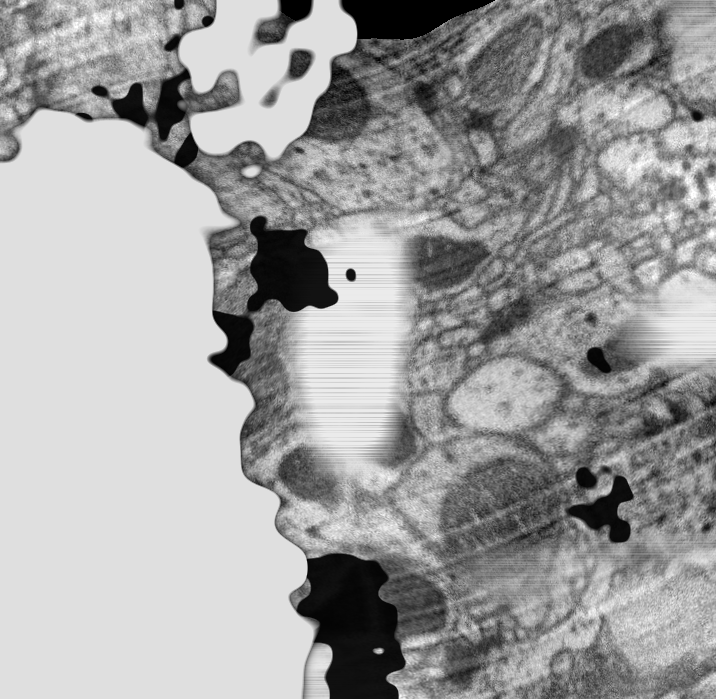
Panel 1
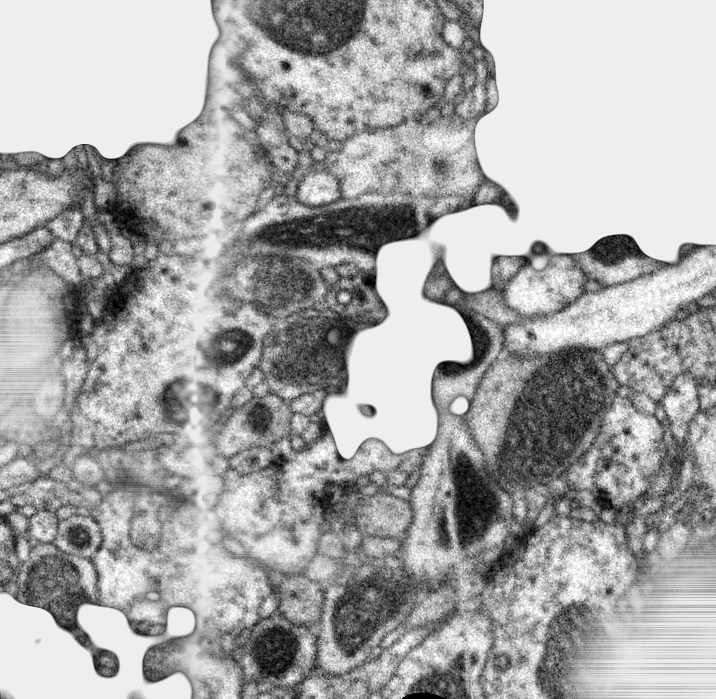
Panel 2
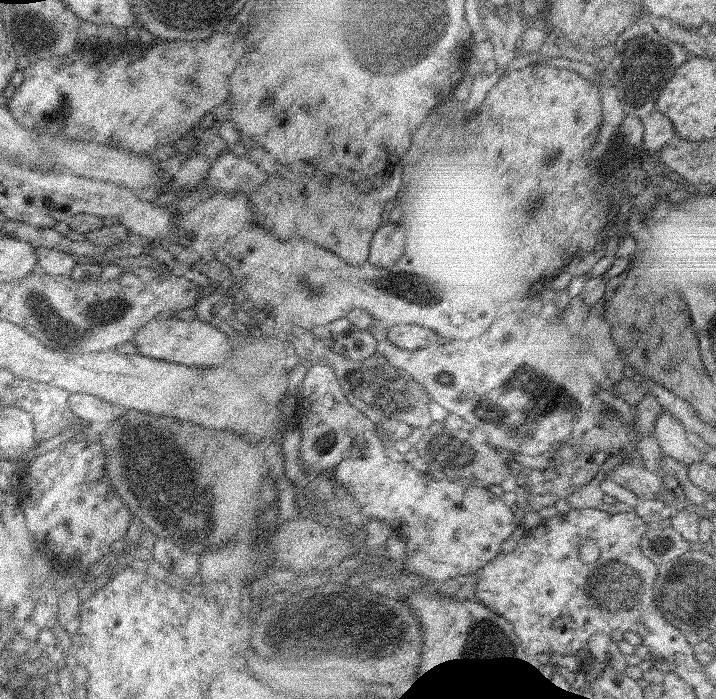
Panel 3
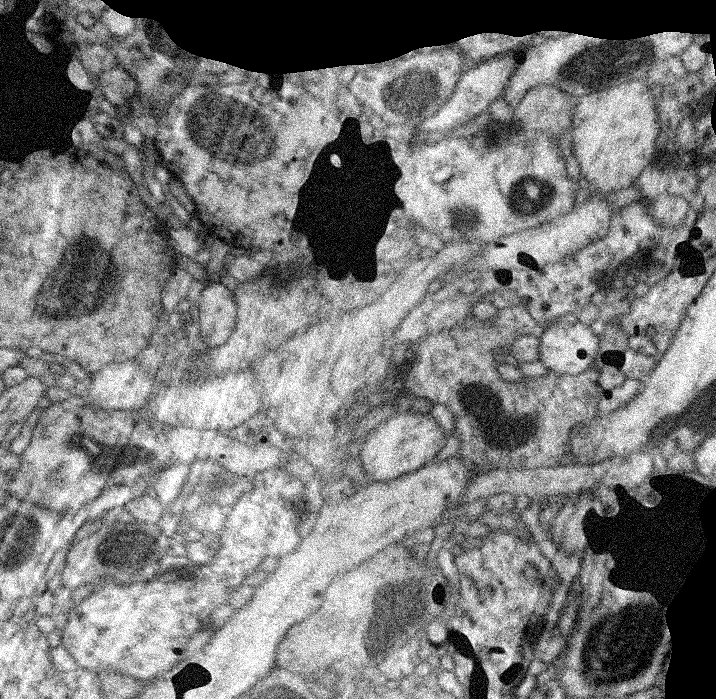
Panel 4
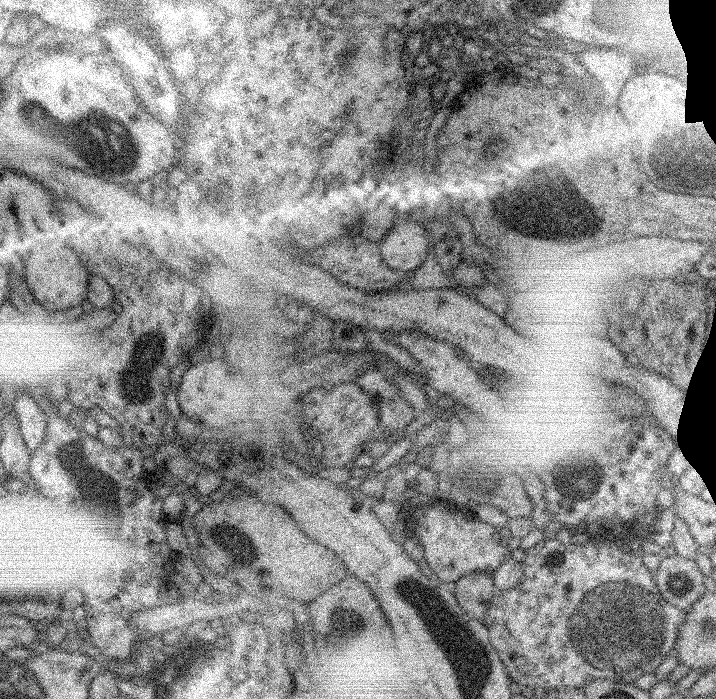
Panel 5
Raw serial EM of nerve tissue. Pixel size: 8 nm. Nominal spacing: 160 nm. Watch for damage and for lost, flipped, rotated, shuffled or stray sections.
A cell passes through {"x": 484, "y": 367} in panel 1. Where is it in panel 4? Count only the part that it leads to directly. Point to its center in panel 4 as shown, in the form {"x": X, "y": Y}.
{"x": 399, "y": 445}

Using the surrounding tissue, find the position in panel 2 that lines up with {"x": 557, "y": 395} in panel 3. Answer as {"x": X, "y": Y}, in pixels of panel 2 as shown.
{"x": 144, "y": 354}

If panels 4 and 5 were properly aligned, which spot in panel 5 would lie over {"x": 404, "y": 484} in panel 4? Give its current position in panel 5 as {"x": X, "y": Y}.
{"x": 197, "y": 432}

